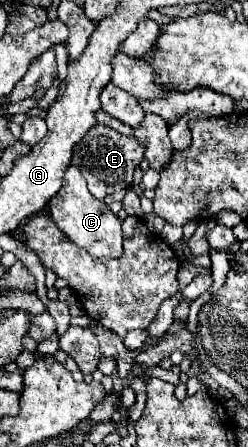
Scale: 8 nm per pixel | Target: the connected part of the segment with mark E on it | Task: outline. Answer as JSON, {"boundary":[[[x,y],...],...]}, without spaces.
{"boundary":[[[93,126],[91,132],[87,132],[79,142],[77,148],[73,148],[73,160],[71,164],[77,166],[81,170],[81,174],[85,176],[87,184],[89,184],[89,192],[103,200],[127,186],[131,186],[133,182],[133,172],[139,166],[139,162],[143,160],[143,150],[145,146],[137,142],[135,136],[123,136],[107,126]]]}

